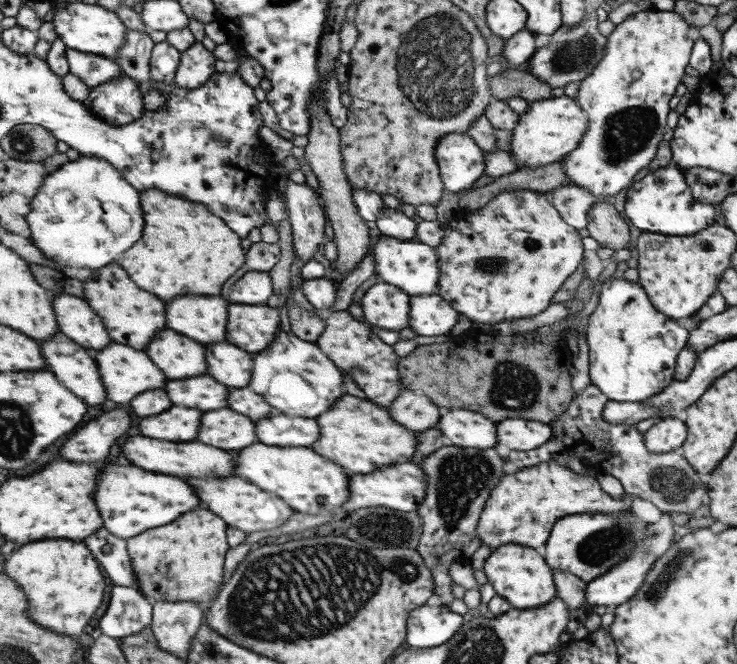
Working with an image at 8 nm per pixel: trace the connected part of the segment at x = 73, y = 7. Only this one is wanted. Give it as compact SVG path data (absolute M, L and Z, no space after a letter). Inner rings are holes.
M69 1L65 6L60 6L52 17L52 24L55 26L56 34L62 38L67 47L80 51L89 52L117 60L125 48L125 39L128 30L116 11L111 11L94 4L86 4L82 1Z

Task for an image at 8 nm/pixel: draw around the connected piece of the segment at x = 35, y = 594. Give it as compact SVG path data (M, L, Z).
M71 539L39 540L21 545L2 560L4 572L29 592L29 614L53 632L77 636L91 622L105 598L105 576L90 548Z

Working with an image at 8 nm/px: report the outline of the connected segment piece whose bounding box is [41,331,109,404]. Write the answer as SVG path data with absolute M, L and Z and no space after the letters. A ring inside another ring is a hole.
M61 331L56 332L51 339L41 341L41 345L49 370L56 373L60 382L76 393L77 397L87 404L103 404L105 400L109 400L109 390L105 389L99 361L96 360L95 354L91 350L77 344L77 341L71 340Z

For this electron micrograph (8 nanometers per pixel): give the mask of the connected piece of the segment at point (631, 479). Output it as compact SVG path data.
M589 383L584 390L575 394L570 408L555 422L554 434L535 450L512 450L505 462L510 470L521 470L525 467L539 466L554 462L567 465L568 456L580 460L584 467L607 472L617 478L625 494L648 500L661 512L671 514L692 513L699 505L709 504L706 485L700 481L700 475L685 461L683 452L674 449L665 453L649 453L644 447L643 433L636 430L635 425L612 424L605 421L604 408L609 400L595 384Z

